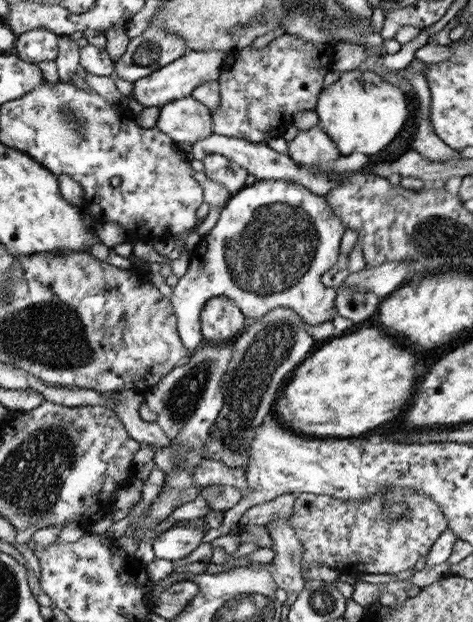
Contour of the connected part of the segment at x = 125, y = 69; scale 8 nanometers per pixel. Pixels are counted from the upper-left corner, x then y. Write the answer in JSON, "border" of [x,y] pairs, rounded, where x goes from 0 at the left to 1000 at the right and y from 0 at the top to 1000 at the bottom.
{"border":[[[315,39],[298,56],[273,66],[264,87],[241,101],[241,122],[285,133],[290,127],[366,101],[395,82],[391,63]]]}

